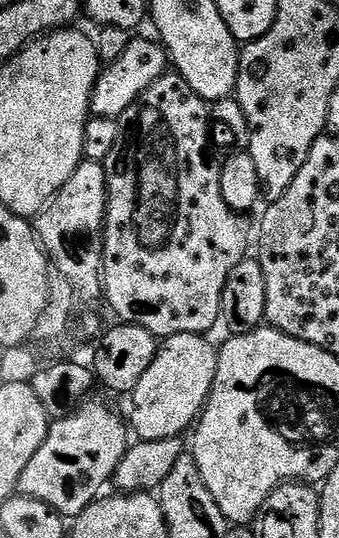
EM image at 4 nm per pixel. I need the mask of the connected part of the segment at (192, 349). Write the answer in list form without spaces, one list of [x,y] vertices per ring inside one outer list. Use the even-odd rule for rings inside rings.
[[[182,333],[172,335],[163,340],[156,348],[154,361],[150,361],[150,369],[146,369],[142,381],[132,391],[132,419],[130,415],[130,431],[140,441],[162,441],[163,439],[180,439],[183,431],[187,432],[199,420],[201,411],[208,401],[208,395],[214,385],[214,377],[218,369],[218,347],[204,335]]]

